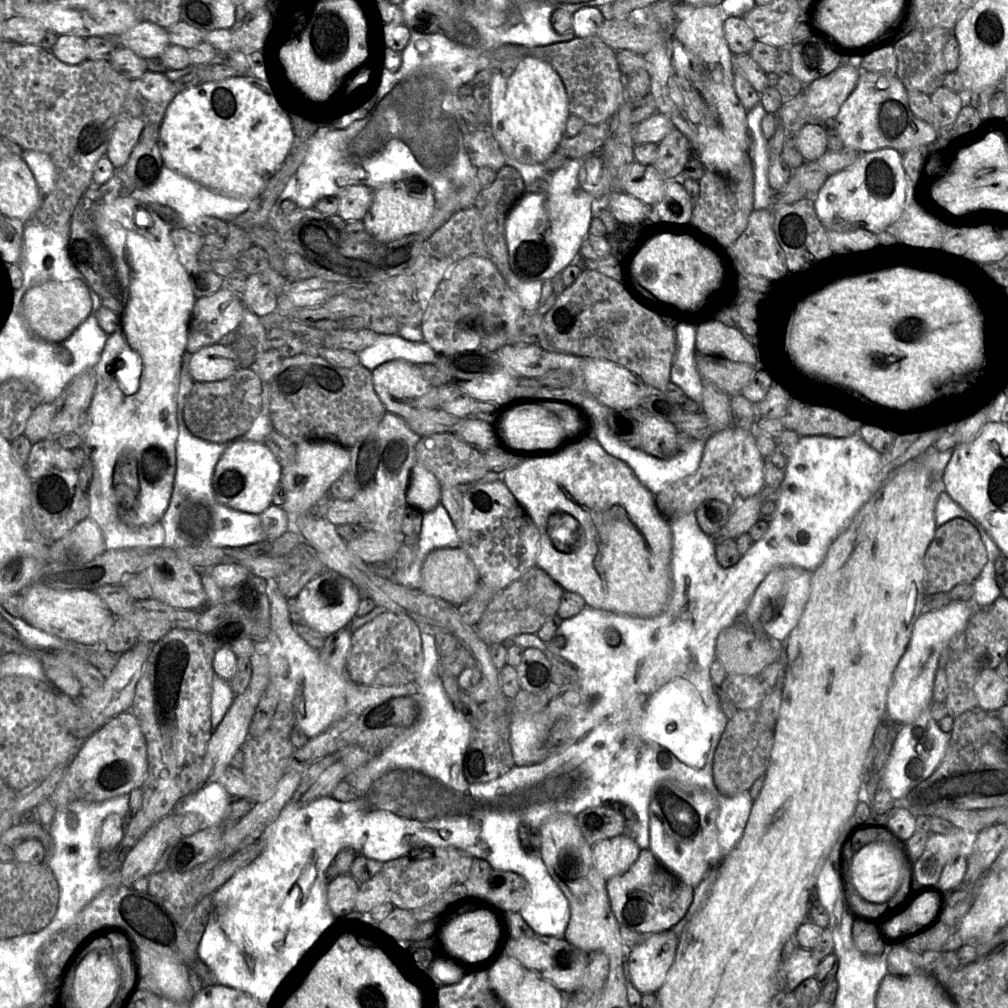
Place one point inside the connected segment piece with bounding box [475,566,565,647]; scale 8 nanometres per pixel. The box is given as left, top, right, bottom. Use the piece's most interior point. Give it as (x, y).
(523, 607)

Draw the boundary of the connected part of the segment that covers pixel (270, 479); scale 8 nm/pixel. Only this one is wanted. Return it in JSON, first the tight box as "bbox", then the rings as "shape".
{"bbox":[212,441,281,515],"shape":[[[237,441],[216,464],[212,480],[215,498],[231,509],[259,515],[272,505],[273,494],[280,487],[281,470],[281,464],[263,443]]]}

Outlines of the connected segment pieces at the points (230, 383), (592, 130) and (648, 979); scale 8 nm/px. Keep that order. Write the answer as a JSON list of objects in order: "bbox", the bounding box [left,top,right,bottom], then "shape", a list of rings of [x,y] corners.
[{"bbox":[183,368,263,443],"shape":[[[250,368],[238,369],[230,377],[214,382],[195,382],[188,394],[183,420],[189,432],[204,441],[224,443],[244,435],[263,406],[263,383]]]},{"bbox":[555,122,609,159],"shape":[[[609,122],[588,124],[573,137],[563,138],[555,152],[569,159],[587,158],[600,151],[609,133]]]},{"bbox":[627,930,679,995],"shape":[[[666,930],[653,933],[643,943],[627,951],[627,979],[642,995],[657,993],[665,983],[678,943],[679,934]]]}]

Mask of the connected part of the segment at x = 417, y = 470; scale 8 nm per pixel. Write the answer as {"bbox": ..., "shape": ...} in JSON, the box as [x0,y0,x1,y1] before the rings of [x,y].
{"bbox":[406,464,441,513],"shape":[[[422,464],[411,469],[406,501],[409,507],[426,513],[440,505],[441,483]]]}

